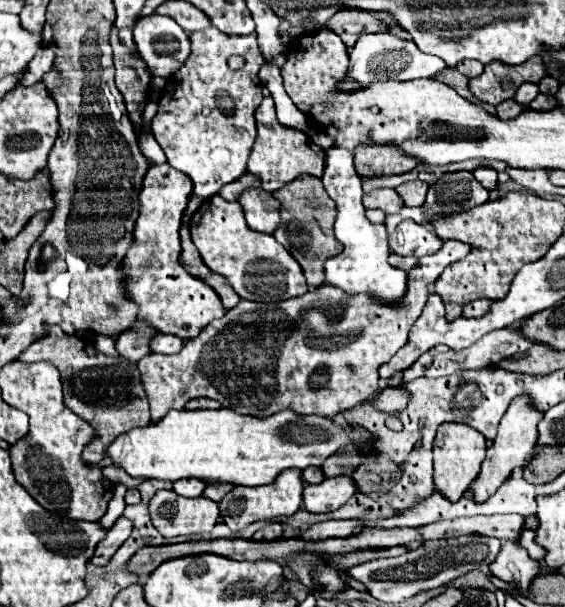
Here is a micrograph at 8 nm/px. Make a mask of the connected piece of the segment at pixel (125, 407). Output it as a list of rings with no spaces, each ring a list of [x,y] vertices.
[[[51,326],[45,338],[39,338],[37,342],[33,342],[25,352],[19,354],[17,360],[25,364],[33,364],[39,360],[51,362],[59,370],[61,382],[63,382],[65,406],[71,412],[75,412],[79,418],[89,422],[95,430],[93,442],[89,442],[85,450],[81,452],[81,458],[87,464],[99,464],[105,458],[103,454],[105,446],[113,442],[113,438],[117,438],[119,434],[135,426],[145,426],[151,422],[149,404],[147,404],[135,364],[109,358],[97,352],[93,342],[77,338],[77,336],[69,336],[59,326]]]

